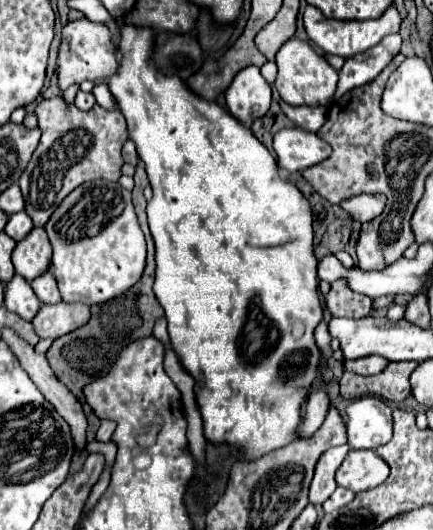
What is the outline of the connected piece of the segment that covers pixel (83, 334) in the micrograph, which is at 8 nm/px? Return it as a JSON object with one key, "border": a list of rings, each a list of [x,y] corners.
{"border":[[[138,187],[132,189],[132,201],[134,201],[134,207],[136,207],[140,229],[144,231],[146,245],[148,245],[148,259],[146,259],[146,269],[144,269],[142,279],[134,287],[130,287],[126,293],[122,293],[120,297],[116,297],[116,299],[112,299],[108,303],[94,305],[92,307],[92,319],[84,327],[80,327],[80,329],[68,333],[68,335],[62,335],[60,339],[56,339],[52,343],[52,347],[48,349],[48,353],[46,353],[46,357],[48,357],[50,365],[54,367],[58,379],[70,391],[74,391],[74,395],[84,405],[84,413],[88,417],[88,441],[94,441],[94,435],[96,435],[96,429],[100,425],[100,419],[92,413],[90,405],[84,399],[82,389],[88,383],[92,383],[94,379],[98,379],[102,375],[108,375],[110,367],[114,365],[116,353],[120,353],[122,347],[126,347],[126,343],[130,343],[132,337],[134,339],[150,337],[152,329],[154,329],[154,323],[164,317],[164,309],[160,307],[160,303],[158,303],[158,299],[154,297],[154,291],[152,291],[154,269],[156,269],[156,263],[154,263],[154,241],[152,241],[152,235],[150,235],[150,229],[148,229],[148,221],[146,221],[146,199],[142,195],[142,189],[138,189]]]}

